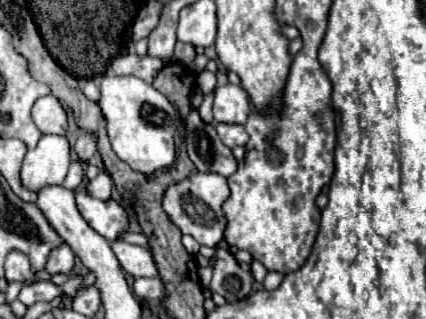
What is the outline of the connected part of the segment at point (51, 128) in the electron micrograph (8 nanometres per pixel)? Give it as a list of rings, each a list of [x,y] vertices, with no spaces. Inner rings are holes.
[[[45,96],[35,102],[33,120],[43,134],[65,134],[67,132],[67,112],[55,96]]]

